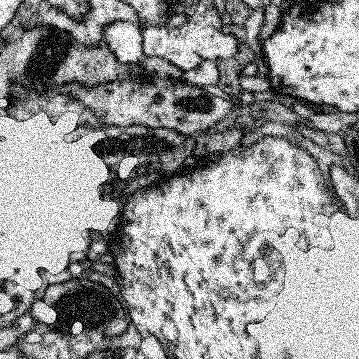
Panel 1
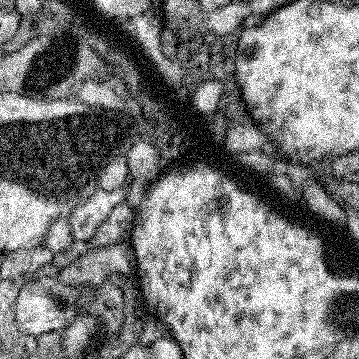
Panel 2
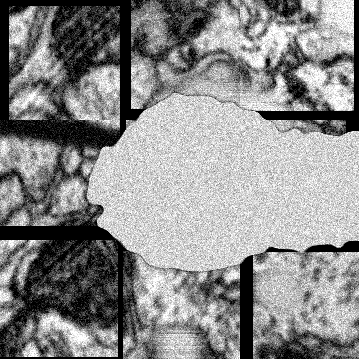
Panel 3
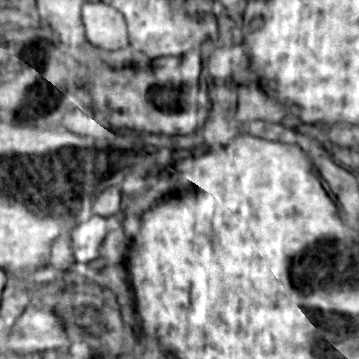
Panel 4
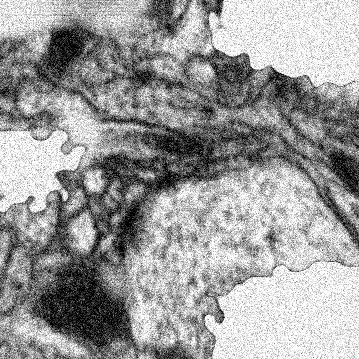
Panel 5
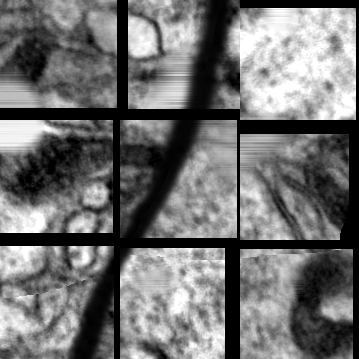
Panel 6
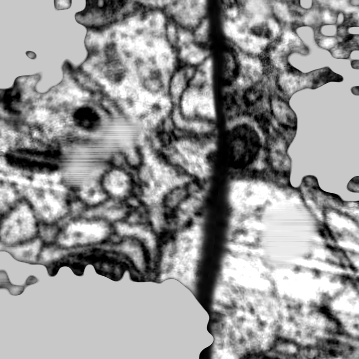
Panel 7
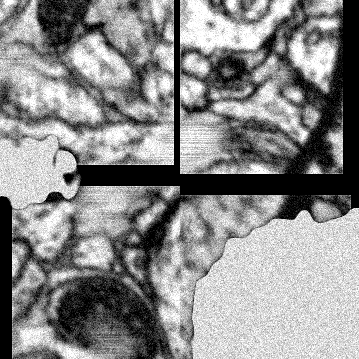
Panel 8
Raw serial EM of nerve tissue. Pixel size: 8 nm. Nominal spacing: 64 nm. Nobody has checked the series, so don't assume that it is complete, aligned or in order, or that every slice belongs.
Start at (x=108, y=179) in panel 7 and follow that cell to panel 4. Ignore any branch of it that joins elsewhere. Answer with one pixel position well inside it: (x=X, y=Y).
(x=108, y=203)

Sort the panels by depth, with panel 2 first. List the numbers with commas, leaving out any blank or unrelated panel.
2, 4, 6, 1, 5, 8, 3, 7

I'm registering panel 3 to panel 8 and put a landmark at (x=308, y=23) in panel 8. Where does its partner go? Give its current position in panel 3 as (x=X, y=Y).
(x=297, y=55)

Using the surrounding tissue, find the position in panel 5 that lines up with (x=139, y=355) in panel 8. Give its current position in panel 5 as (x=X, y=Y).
(x=105, y=340)

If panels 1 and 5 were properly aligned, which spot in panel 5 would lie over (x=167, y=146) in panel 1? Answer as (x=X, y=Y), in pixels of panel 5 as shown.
(x=172, y=146)

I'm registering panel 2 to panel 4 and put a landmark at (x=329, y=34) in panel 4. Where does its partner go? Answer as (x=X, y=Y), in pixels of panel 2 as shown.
(x=328, y=57)

